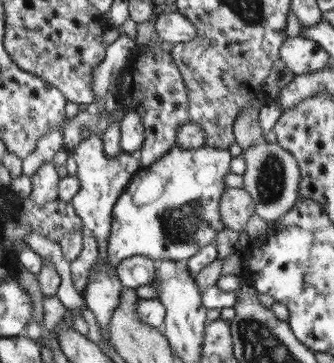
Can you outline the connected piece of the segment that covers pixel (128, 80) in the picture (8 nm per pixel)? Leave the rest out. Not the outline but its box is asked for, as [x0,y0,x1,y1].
[116,43,190,167]

